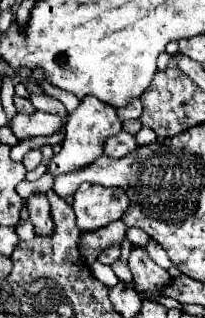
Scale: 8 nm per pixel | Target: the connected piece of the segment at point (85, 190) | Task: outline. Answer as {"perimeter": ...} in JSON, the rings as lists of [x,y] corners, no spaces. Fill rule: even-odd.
{"perimeter":[[[82,183],[78,191],[74,193],[74,213],[76,213],[76,225],[82,233],[96,231],[106,227],[112,221],[118,221],[130,201],[126,199],[126,193],[116,187],[100,187]]]}

